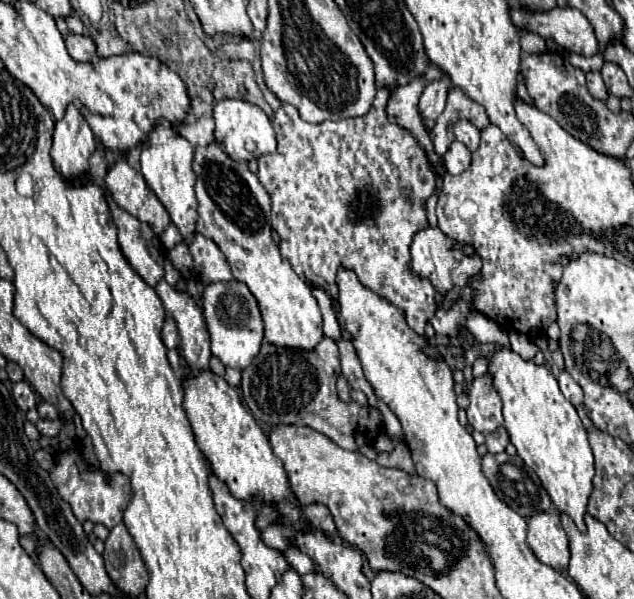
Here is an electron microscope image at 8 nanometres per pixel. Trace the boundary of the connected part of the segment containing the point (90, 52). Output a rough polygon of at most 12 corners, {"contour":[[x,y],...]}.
{"contour":[[69,34],[67,52],[75,62],[91,62],[97,46],[89,36]]}

